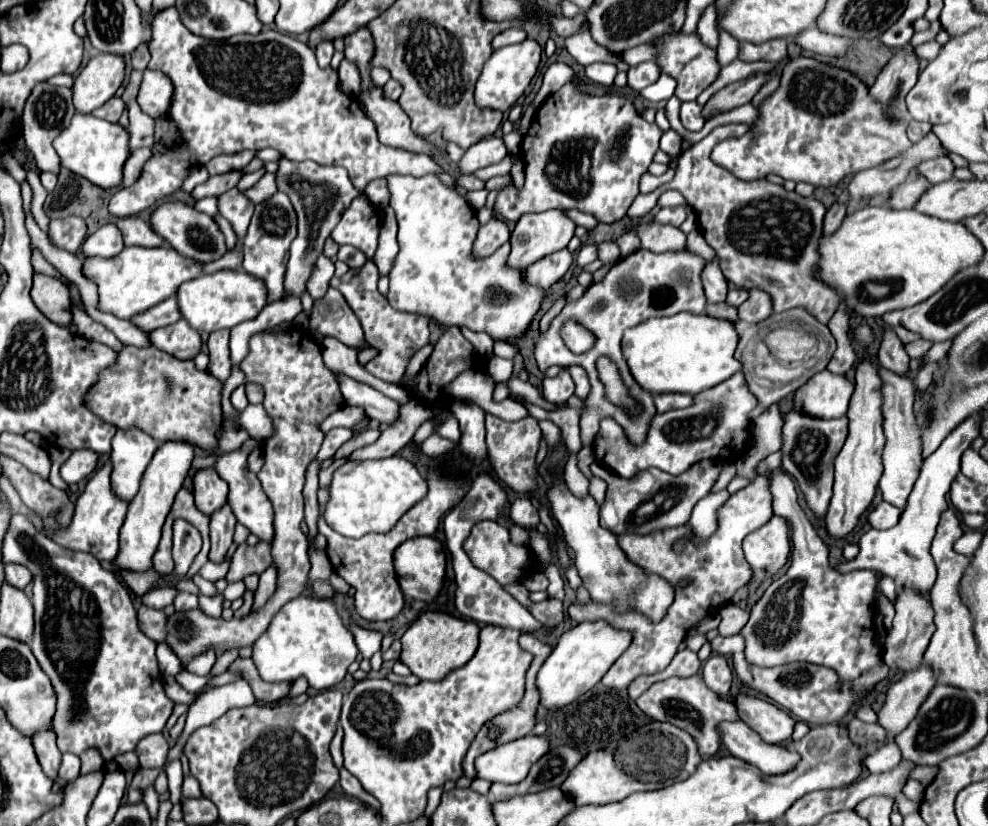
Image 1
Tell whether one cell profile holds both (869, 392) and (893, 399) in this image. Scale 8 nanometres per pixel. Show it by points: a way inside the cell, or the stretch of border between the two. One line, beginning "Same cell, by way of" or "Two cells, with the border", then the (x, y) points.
Two cells, with the border (877, 368), (879, 379), (882, 383), (883, 431), (886, 435), (886, 445), (882, 454), (883, 474), (880, 478)

